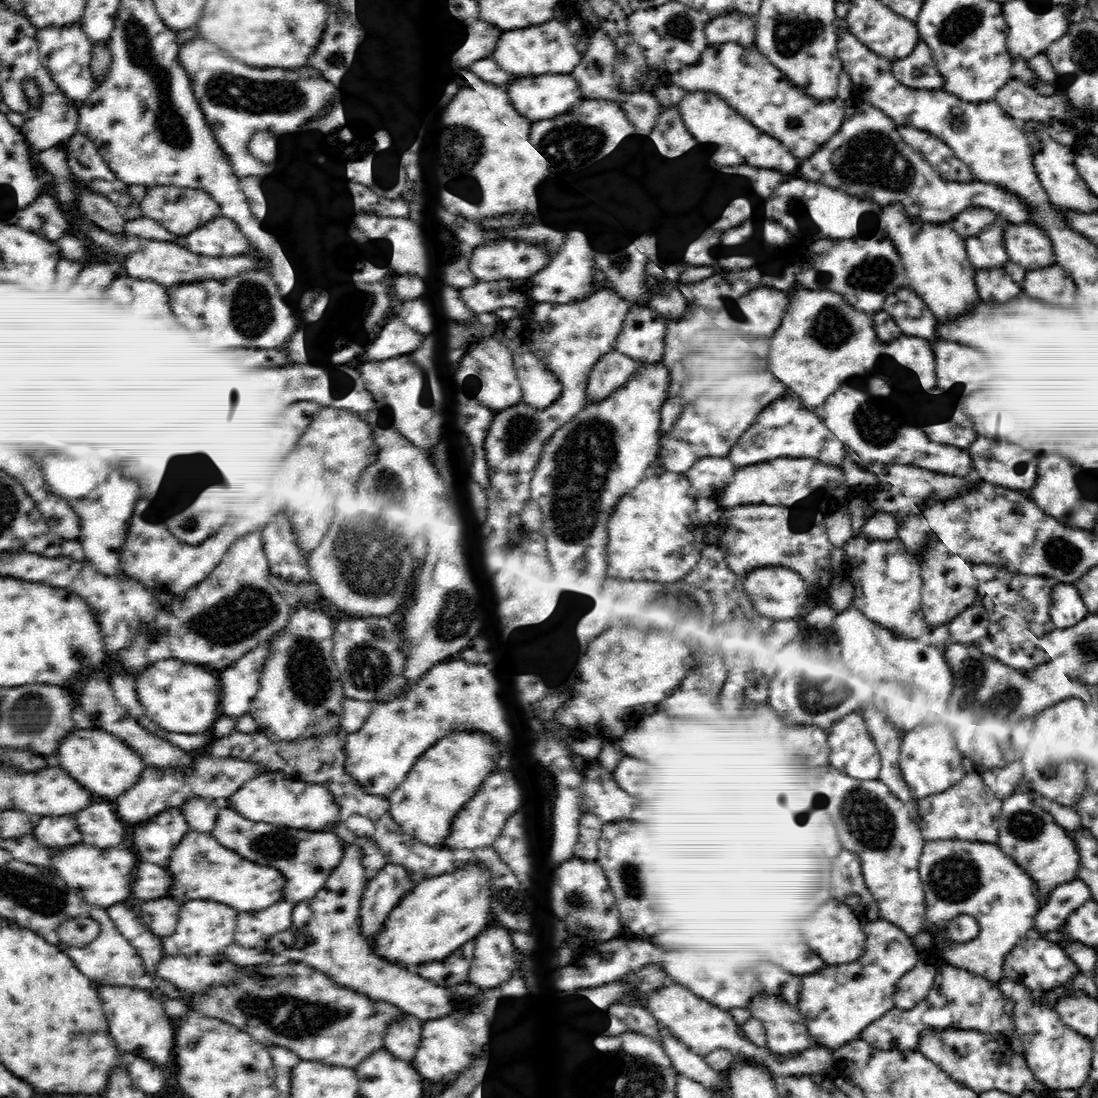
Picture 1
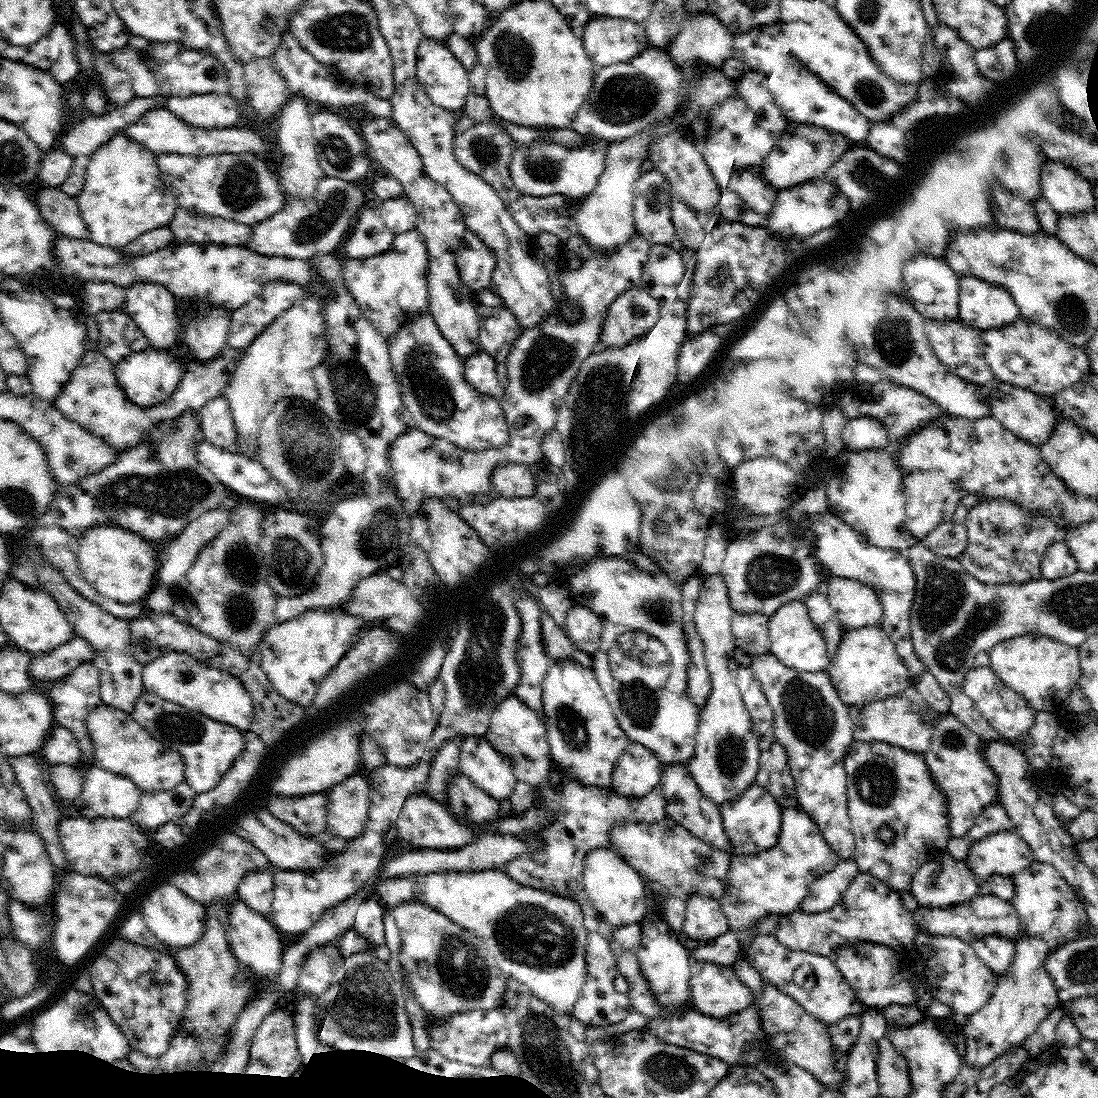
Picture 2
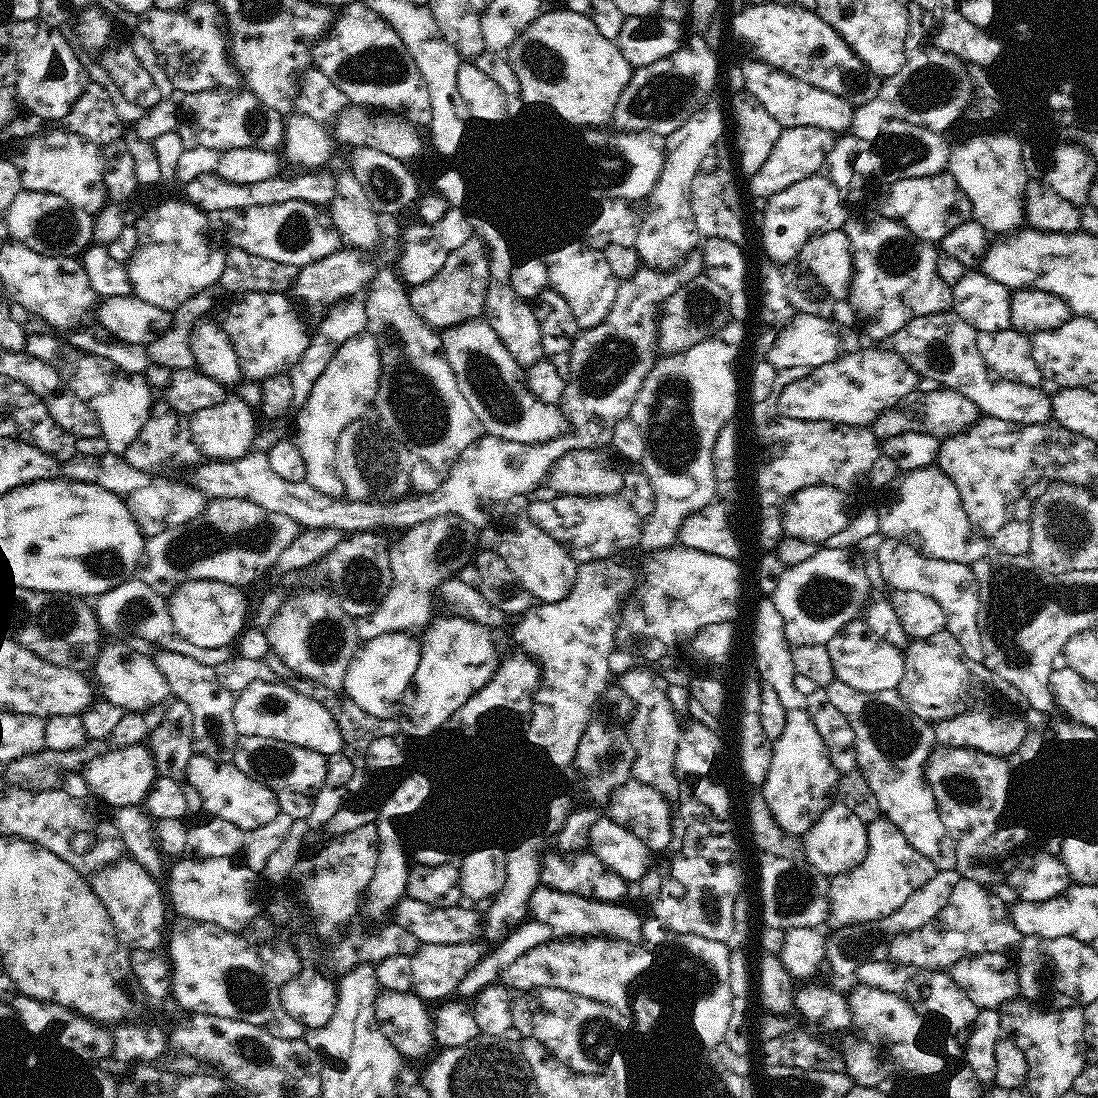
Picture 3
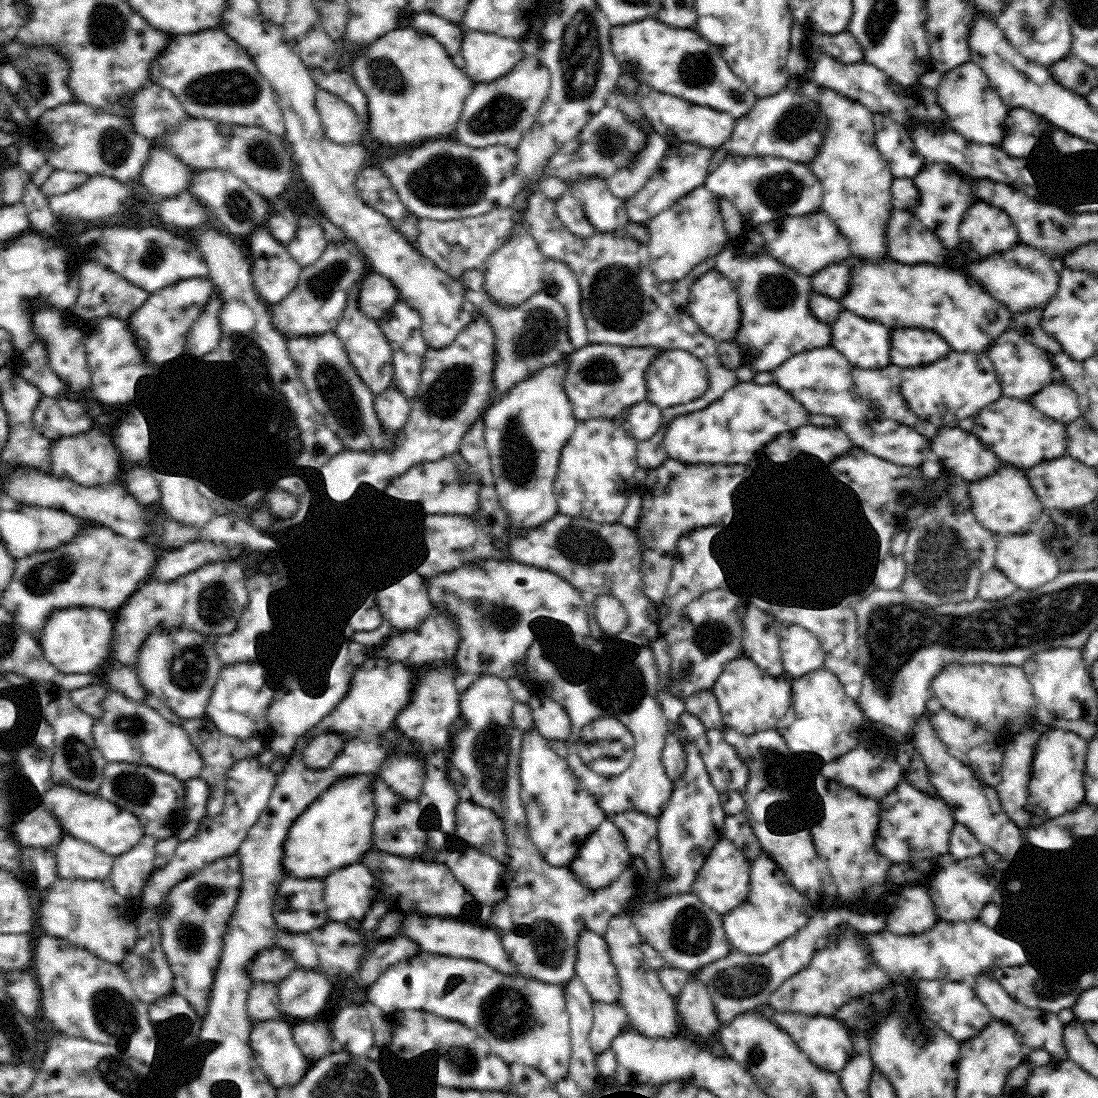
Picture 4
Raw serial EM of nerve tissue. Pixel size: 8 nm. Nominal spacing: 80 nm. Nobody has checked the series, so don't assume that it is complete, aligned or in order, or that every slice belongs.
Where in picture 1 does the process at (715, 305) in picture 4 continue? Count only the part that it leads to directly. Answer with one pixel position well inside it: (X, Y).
(759, 314)

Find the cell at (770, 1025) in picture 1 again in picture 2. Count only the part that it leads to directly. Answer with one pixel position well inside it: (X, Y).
(705, 922)

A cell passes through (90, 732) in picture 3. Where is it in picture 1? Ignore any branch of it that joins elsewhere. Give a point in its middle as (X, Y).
(99, 827)

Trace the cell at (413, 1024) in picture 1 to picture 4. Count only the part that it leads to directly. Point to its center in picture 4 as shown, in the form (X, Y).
(264, 1004)

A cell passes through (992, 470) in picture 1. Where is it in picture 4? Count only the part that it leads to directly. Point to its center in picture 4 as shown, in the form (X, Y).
(962, 451)

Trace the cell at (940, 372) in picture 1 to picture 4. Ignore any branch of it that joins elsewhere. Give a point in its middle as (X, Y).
(909, 348)

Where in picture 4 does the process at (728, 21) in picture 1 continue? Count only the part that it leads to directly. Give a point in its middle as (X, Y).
(677, 10)

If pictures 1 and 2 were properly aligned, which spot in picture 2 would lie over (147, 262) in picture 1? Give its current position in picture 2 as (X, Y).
(143, 120)

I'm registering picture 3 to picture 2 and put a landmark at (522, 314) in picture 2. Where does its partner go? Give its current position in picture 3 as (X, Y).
(584, 315)

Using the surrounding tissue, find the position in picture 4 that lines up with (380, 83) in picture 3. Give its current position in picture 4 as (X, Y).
(235, 104)

